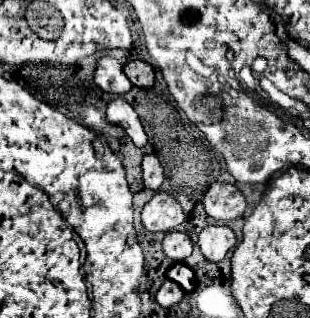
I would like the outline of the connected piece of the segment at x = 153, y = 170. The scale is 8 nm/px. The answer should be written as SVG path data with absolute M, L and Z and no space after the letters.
M144 154L144 160L142 160L142 176L144 176L146 188L150 188L150 190L156 192L162 186L164 170L162 170L162 164L158 162L158 156L156 154Z

